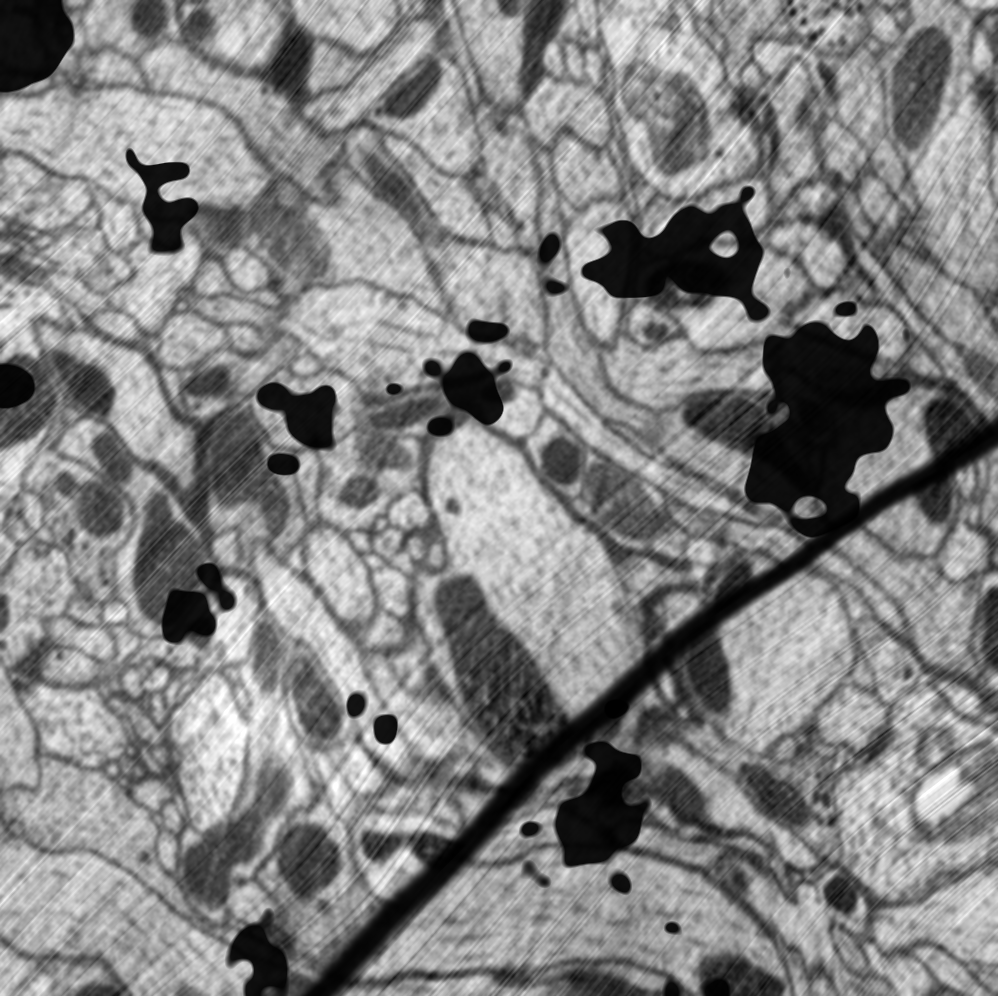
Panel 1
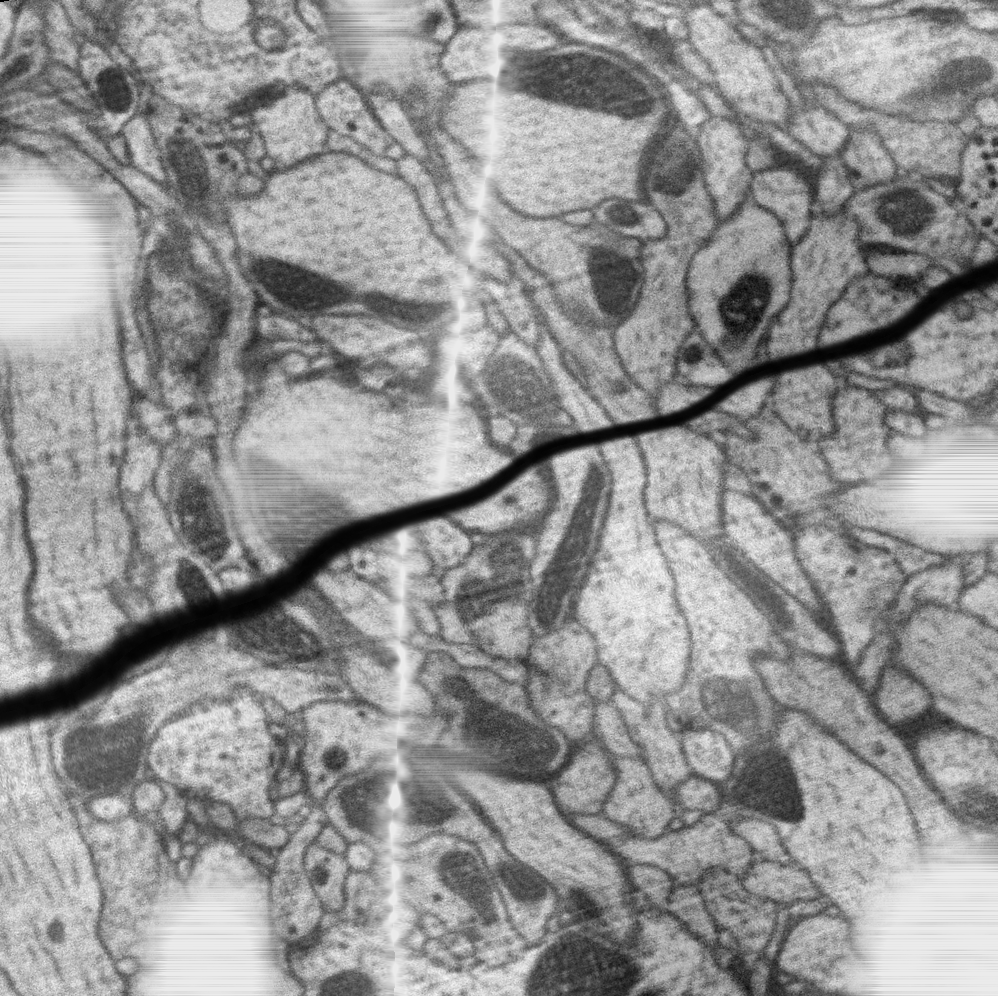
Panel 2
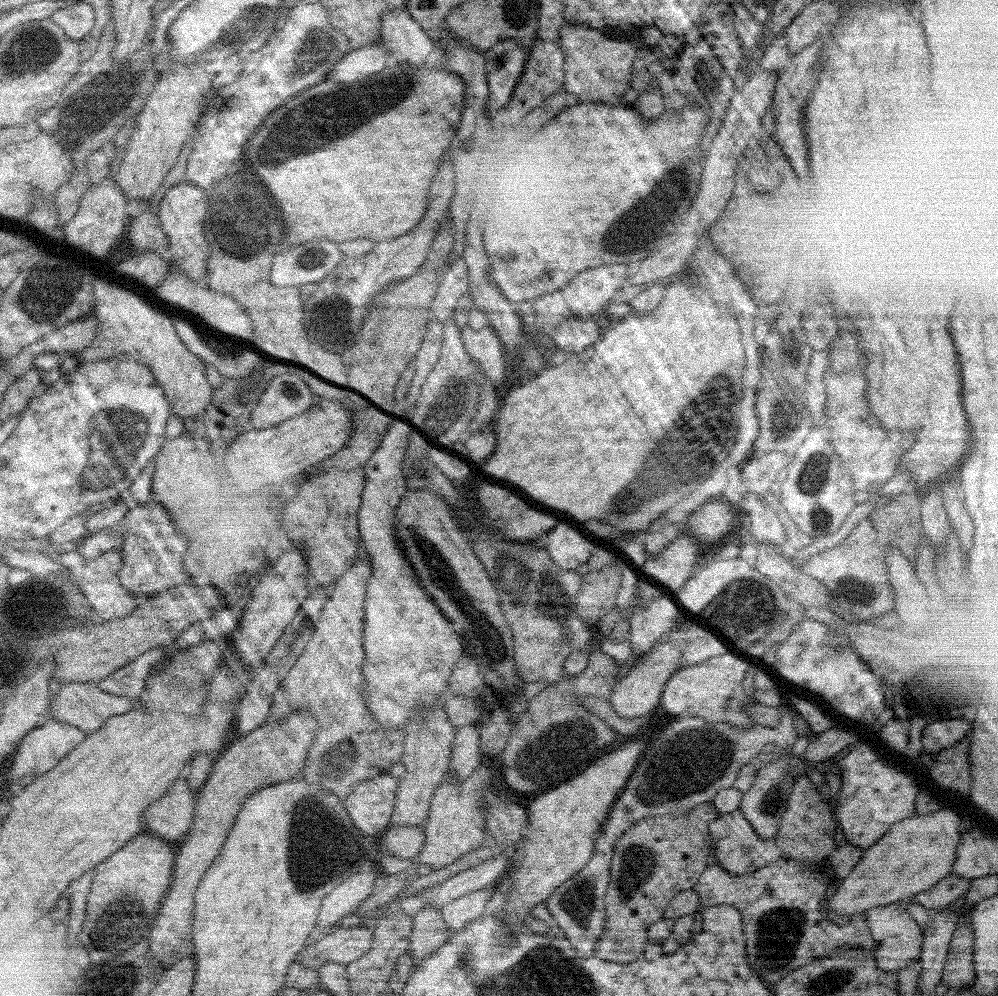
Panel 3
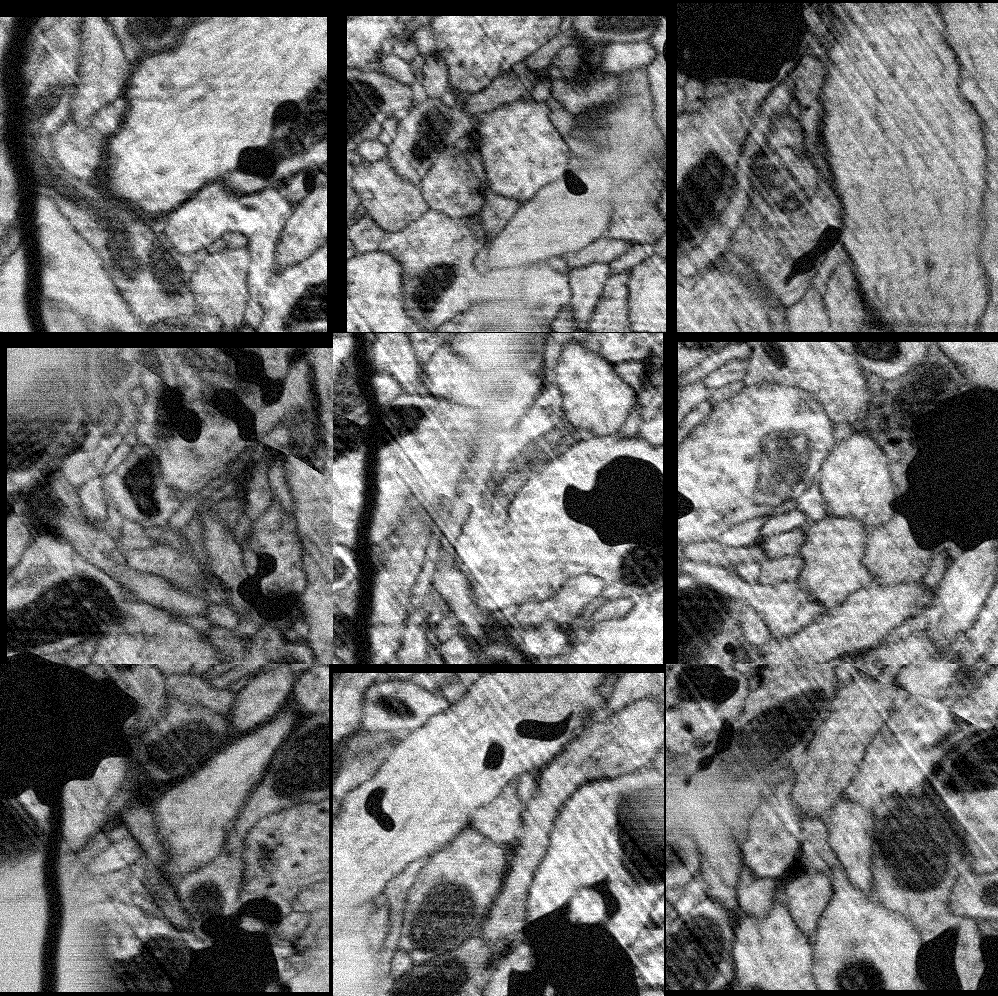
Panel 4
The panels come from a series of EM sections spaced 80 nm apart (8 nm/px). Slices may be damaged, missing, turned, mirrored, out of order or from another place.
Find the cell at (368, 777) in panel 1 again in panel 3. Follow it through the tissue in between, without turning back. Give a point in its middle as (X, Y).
(765, 526)

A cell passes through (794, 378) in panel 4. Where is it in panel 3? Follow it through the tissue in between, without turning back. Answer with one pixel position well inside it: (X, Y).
(132, 308)

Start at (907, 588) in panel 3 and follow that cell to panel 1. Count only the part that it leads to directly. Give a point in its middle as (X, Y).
(251, 902)

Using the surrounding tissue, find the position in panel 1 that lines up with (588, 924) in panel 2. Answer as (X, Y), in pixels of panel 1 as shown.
(73, 388)

